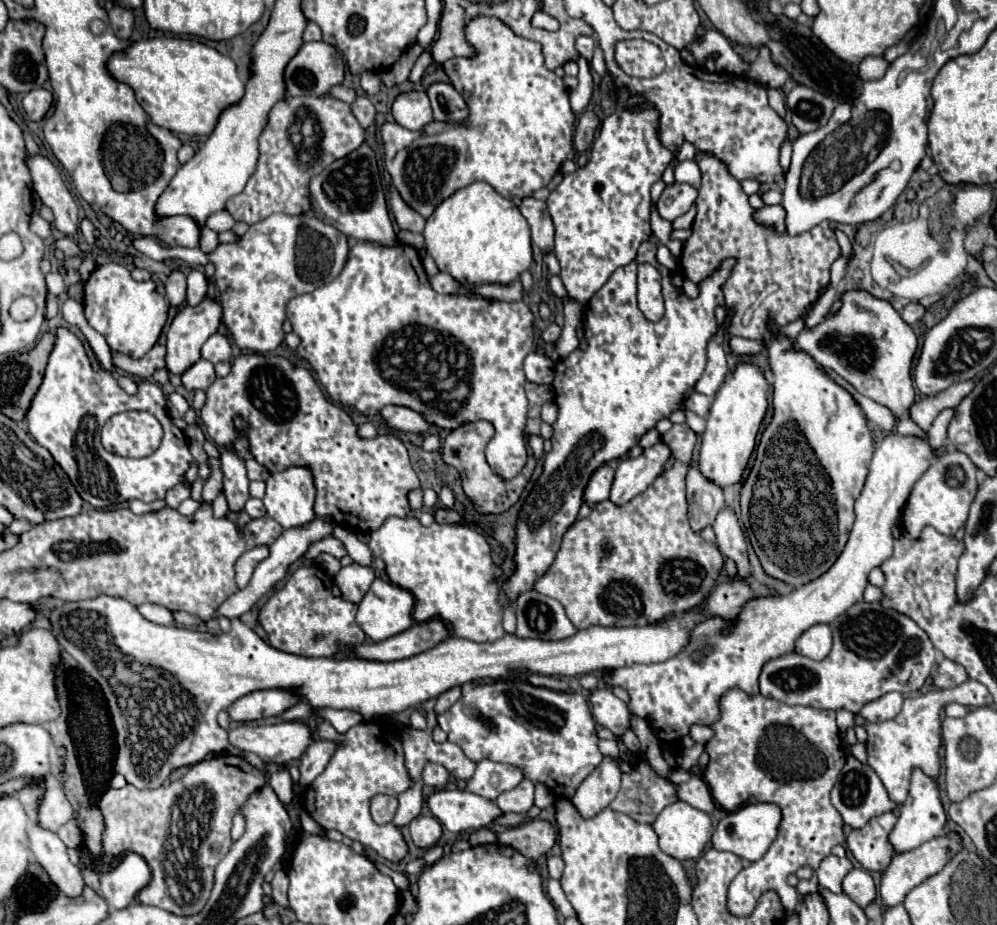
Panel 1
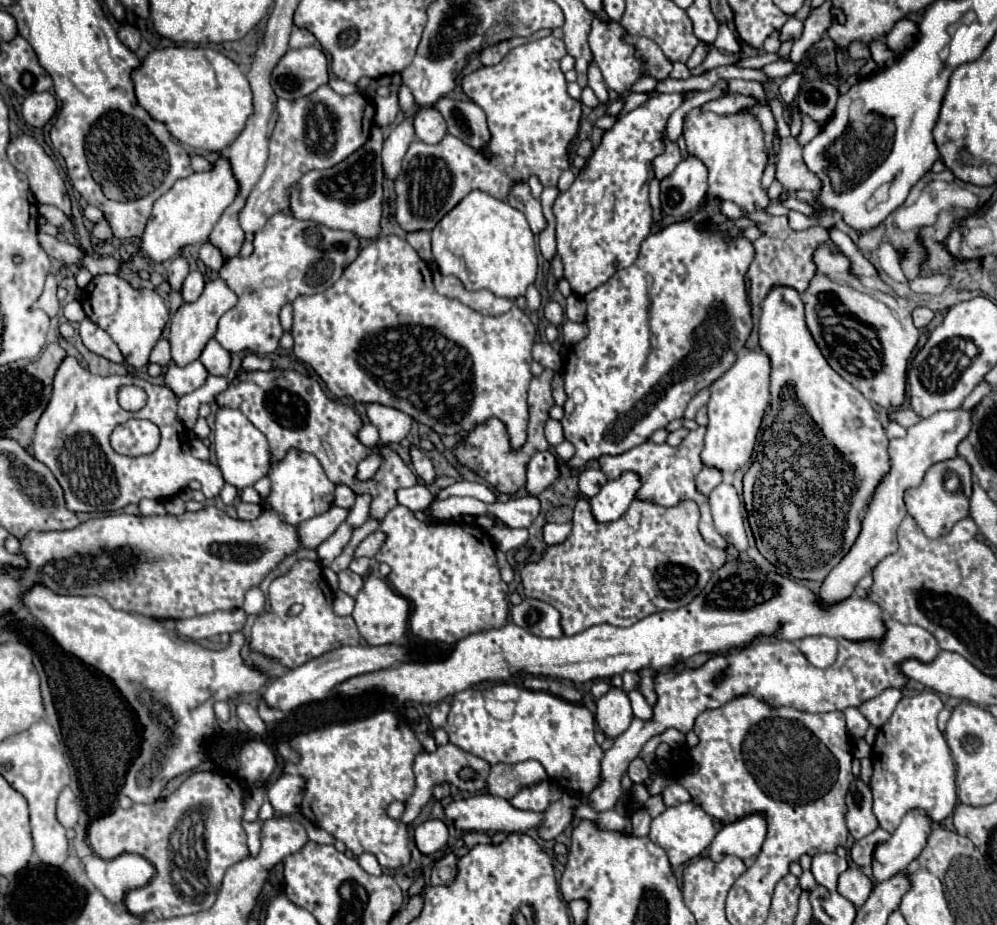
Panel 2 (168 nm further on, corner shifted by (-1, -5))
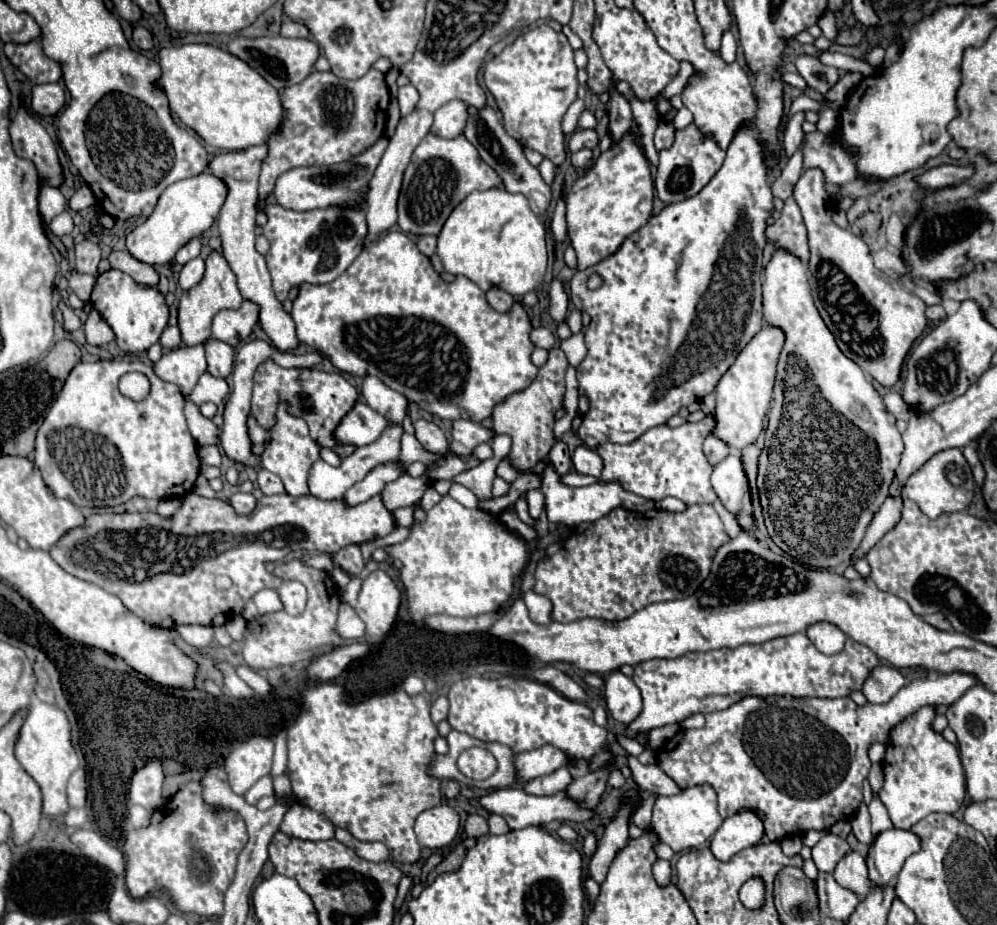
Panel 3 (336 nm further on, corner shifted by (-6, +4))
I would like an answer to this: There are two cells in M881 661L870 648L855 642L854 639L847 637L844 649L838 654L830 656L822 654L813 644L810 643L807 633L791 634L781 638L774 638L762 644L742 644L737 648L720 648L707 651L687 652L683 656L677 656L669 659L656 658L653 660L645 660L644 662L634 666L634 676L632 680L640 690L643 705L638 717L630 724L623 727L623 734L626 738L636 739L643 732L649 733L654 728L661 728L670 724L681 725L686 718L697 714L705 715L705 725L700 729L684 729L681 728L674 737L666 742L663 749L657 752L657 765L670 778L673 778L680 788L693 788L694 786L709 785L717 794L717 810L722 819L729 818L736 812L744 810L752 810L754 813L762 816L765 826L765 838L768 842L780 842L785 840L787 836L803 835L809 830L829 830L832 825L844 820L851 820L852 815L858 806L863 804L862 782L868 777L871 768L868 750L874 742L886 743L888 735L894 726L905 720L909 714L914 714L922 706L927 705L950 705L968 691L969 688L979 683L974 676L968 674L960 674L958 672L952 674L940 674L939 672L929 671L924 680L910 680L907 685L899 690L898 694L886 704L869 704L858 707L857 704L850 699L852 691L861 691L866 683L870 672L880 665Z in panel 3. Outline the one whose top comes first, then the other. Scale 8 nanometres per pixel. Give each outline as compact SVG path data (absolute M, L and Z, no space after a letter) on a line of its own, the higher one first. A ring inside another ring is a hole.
M807 633L774 638L774 640L757 645L742 644L737 648L694 651L669 659L645 660L634 666L634 676L632 676L634 684L641 693L642 710L636 719L623 727L622 732L626 738L634 740L639 734L649 733L654 728L661 728L670 724L681 725L690 716L726 710L746 696L827 699L850 697L852 691L862 690L870 672L880 663L880 658L870 648L855 642L850 637L847 637L844 649L838 654L824 655L810 643Z
M929 671L924 680L910 680L898 694L886 704L869 704L858 707L849 697L793 698L781 696L746 696L726 710L709 712L705 725L700 729L681 728L674 737L657 752L657 765L680 788L709 785L717 794L717 810L722 819L736 812L752 810L762 816L765 838L768 842L780 842L787 836L803 835L809 830L829 830L832 825L851 820L858 806L863 804L862 782L871 768L868 750L874 742L886 743L894 726L914 714L922 706L950 705L979 683L974 676L940 674Z

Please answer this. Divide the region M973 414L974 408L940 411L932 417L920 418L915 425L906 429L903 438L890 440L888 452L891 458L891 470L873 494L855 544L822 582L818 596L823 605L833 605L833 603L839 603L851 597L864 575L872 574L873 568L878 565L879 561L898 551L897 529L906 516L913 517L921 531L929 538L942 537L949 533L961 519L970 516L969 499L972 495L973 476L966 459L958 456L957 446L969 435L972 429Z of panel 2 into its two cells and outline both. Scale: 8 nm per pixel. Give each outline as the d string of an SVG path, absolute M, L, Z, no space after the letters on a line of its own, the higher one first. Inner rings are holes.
M974 408L940 411L932 417L920 418L915 425L906 429L903 438L890 440L888 452L891 470L873 494L855 544L822 582L818 596L823 605L833 605L851 597L864 575L872 574L879 561L898 551L897 529L903 518L908 516L904 502L905 491L919 486L931 465L958 456L957 446L969 435L973 414Z
M957 456L931 465L920 485L905 491L904 502L908 516L913 517L926 537L942 537L961 519L970 516L969 499L972 495L972 482L971 467L964 457Z

